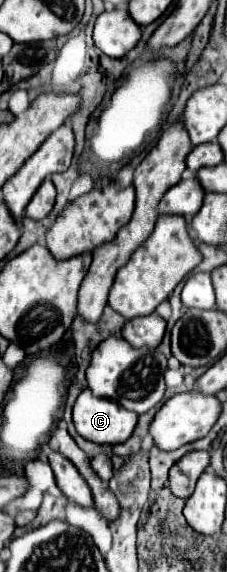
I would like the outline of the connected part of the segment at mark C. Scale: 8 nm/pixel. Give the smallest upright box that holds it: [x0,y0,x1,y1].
[73,388,137,446]

